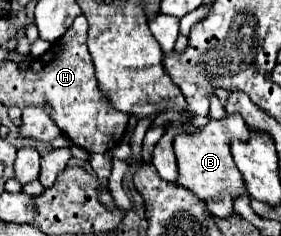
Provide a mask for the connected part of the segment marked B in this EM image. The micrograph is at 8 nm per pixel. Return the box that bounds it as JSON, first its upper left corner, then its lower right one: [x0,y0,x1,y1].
[175,116,249,200]

